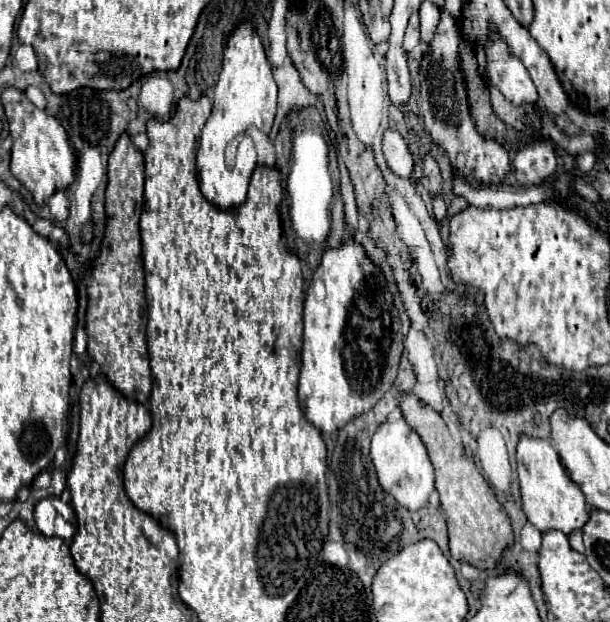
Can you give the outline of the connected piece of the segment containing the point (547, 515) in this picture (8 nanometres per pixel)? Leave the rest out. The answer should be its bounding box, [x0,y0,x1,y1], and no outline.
[516,435,590,535]

